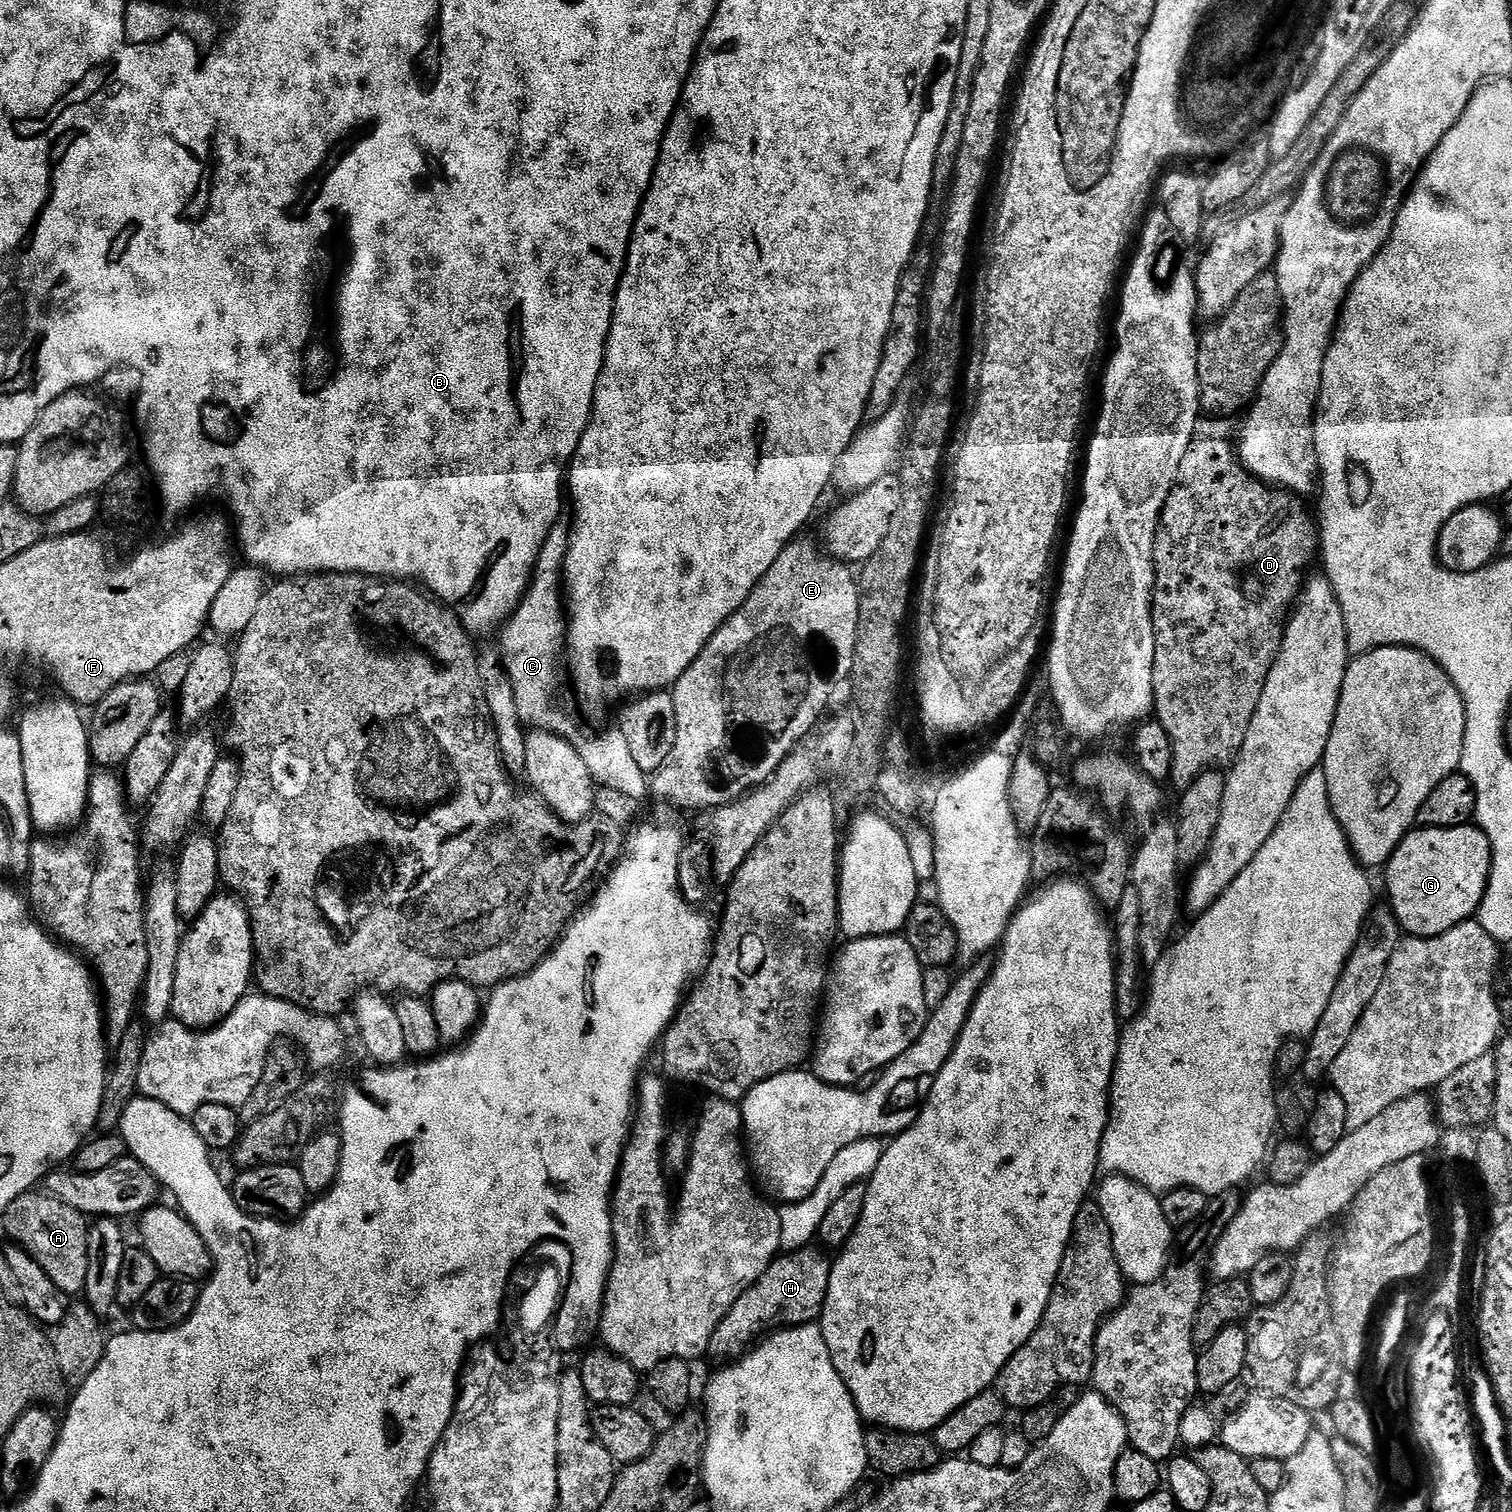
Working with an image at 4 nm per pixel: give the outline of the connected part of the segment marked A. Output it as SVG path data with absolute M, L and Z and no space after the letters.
M33 1190L25 1196L19 1196L9 1206L8 1212L2 1217L2 1224L12 1239L9 1241L13 1245L25 1248L38 1262L38 1266L42 1266L42 1270L50 1274L50 1282L54 1282L58 1290L70 1297L83 1293L88 1266L89 1217L43 1191Z

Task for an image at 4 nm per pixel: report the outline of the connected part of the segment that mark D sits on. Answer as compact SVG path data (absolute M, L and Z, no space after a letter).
M1194 439L1189 452L1182 459L1179 480L1173 486L1172 493L1165 503L1160 516L1160 526L1156 534L1154 546L1154 566L1156 567L1156 588L1152 592L1152 625L1154 626L1154 716L1169 735L1172 747L1172 772L1170 784L1176 790L1188 788L1206 771L1219 769L1220 764L1231 765L1236 755L1242 750L1242 742L1246 742L1246 730L1250 730L1250 722L1254 718L1254 710L1258 710L1258 702L1262 698L1262 690L1266 686L1266 678L1274 666L1284 641L1284 626L1299 601L1304 581L1309 575L1308 563L1312 555L1318 552L1318 524L1308 513L1308 508L1301 497L1283 490L1277 490L1252 475L1240 463L1233 445L1228 440Z

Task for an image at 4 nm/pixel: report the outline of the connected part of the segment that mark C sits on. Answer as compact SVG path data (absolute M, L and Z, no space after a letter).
M553 530L546 538L524 597L499 633L500 657L510 678L510 686L514 688L514 702L518 702L521 721L528 726L556 726L552 724L560 720L556 699L560 696L560 668L562 672L568 635L564 559L569 538L567 531L560 531Z

